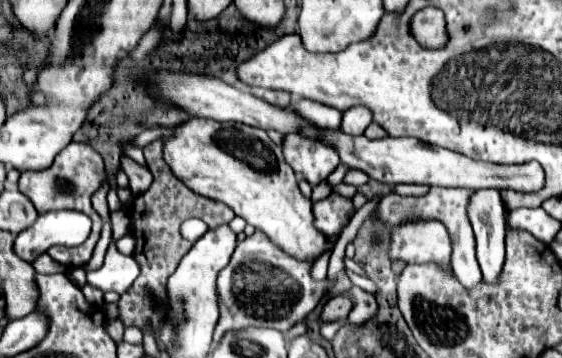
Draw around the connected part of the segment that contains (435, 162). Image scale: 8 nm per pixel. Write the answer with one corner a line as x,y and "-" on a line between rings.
325,132
323,136
329,144
337,146
341,162
365,172
369,178
385,184
425,184
425,186
449,186
449,188
497,188
515,192
539,192
545,186
545,174
539,162
531,160
525,164
491,164
477,162
457,152
425,144
417,138
381,138
367,140
365,136
349,136
343,132

